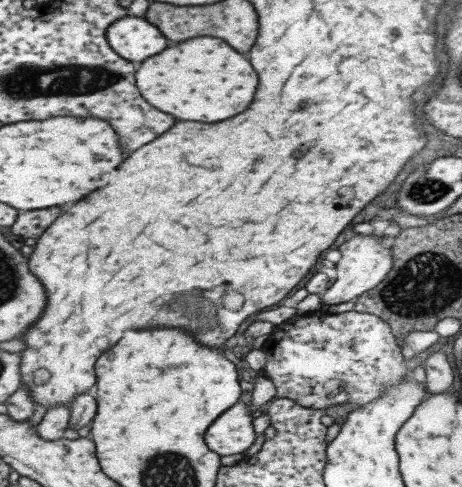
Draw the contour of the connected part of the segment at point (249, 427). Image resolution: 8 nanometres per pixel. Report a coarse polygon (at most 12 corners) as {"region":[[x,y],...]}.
{"region":[[239,402],[210,426],[207,444],[221,456],[257,442],[255,416]]}

